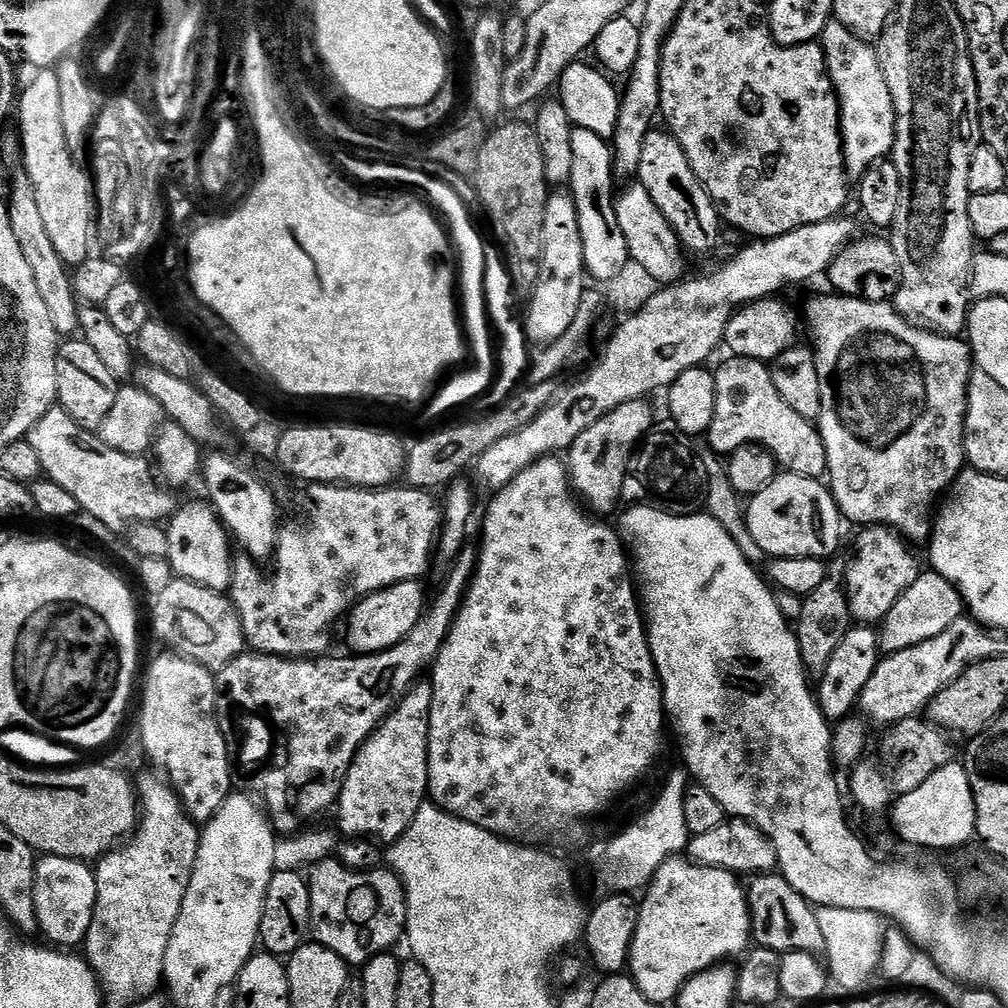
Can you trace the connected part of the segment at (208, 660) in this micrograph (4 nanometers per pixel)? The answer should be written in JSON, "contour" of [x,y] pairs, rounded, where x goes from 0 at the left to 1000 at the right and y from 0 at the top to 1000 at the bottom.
{"contour":[[[172,573],[169,581],[165,581],[165,585],[161,585],[161,589],[157,589],[150,598],[151,623],[155,626],[156,633],[170,646],[187,651],[202,663],[220,664],[228,657],[232,657],[232,653],[236,653],[238,648],[243,646],[244,636],[240,617],[236,613],[236,605],[223,588],[213,587],[204,581],[196,581],[196,577]]]}

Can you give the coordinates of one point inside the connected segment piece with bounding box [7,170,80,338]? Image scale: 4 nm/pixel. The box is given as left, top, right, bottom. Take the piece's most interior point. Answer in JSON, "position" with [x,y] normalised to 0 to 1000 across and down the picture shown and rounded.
{"position":[51,273]}

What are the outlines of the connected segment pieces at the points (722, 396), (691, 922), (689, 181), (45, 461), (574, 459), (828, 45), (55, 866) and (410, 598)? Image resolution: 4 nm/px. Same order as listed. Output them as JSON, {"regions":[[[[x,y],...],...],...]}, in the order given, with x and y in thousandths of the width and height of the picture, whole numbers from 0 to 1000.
{"regions":[[[[726,353],[714,366],[709,366],[708,419],[704,419],[700,438],[708,447],[717,450],[725,450],[737,440],[754,440],[766,447],[771,461],[779,469],[805,476],[816,473],[821,467],[821,459],[811,422],[776,399],[776,391],[768,387],[762,367],[759,358],[739,353]]],[[[678,848],[667,849],[664,853],[657,855],[653,859],[653,863],[647,869],[647,873],[638,882],[637,892],[634,894],[635,906],[633,907],[633,919],[629,923],[629,935],[627,941],[623,947],[622,963],[625,965],[628,974],[633,978],[633,982],[637,982],[637,986],[641,986],[641,990],[645,990],[645,994],[649,994],[652,998],[659,998],[672,991],[676,982],[681,978],[681,974],[685,970],[688,970],[692,965],[699,964],[702,960],[708,960],[711,956],[717,956],[725,953],[725,948],[734,950],[743,943],[744,938],[747,936],[746,931],[746,908],[742,902],[742,886],[737,876],[733,877],[731,866],[721,865],[715,861],[702,861],[698,857],[688,857],[686,853]]],[[[648,129],[641,133],[637,141],[633,182],[641,185],[645,196],[649,196],[649,204],[653,204],[684,251],[691,250],[698,254],[712,245],[715,241],[716,215],[711,203],[707,202],[700,188],[692,181],[677,145],[662,130]]],[[[59,403],[52,404],[47,411],[40,416],[32,428],[28,430],[26,436],[30,438],[30,442],[34,442],[34,447],[38,450],[38,458],[42,458],[42,469],[47,475],[58,478],[58,482],[63,482],[69,491],[73,493],[73,498],[77,498],[80,508],[85,510],[93,510],[93,514],[97,514],[97,518],[101,518],[105,522],[109,522],[109,526],[122,529],[124,526],[131,523],[133,520],[154,520],[156,518],[163,518],[170,513],[171,509],[177,503],[177,496],[174,496],[172,489],[154,471],[153,473],[147,469],[146,455],[130,452],[129,450],[121,450],[117,446],[113,446],[109,442],[105,442],[99,438],[98,432],[94,428],[82,425],[77,419],[73,419],[73,415],[69,415],[69,411],[65,411],[65,407]]],[[[642,396],[617,399],[612,405],[605,407],[605,411],[589,419],[589,423],[577,427],[577,431],[573,431],[573,435],[562,449],[565,483],[577,497],[578,503],[592,513],[603,514],[607,507],[610,509],[616,503],[615,487],[623,469],[623,462],[627,459],[635,438],[649,425],[643,400]]],[[[824,19],[813,35],[813,46],[817,51],[821,80],[825,82],[829,100],[833,103],[833,142],[837,152],[837,170],[842,176],[858,175],[868,163],[884,156],[889,140],[889,114],[877,70],[873,67],[870,49],[853,39],[839,26]]],[[[51,847],[41,848],[35,862],[34,899],[38,903],[39,924],[44,925],[43,932],[67,942],[74,941],[71,940],[74,937],[75,939],[82,938],[95,902],[94,864],[82,853]]],[[[400,575],[390,583],[380,583],[349,600],[349,606],[343,612],[345,639],[349,642],[346,644],[353,649],[378,647],[402,635],[423,606],[419,580],[417,575]]]]}

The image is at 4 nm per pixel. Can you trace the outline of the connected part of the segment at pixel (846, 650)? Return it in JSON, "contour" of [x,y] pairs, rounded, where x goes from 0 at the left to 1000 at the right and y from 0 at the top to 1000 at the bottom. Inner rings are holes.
{"contour":[[[842,622],[839,633],[835,633],[835,641],[827,645],[823,657],[819,657],[817,667],[808,679],[810,699],[822,716],[842,713],[850,705],[855,685],[859,677],[863,677],[863,669],[867,669],[867,665],[873,660],[875,648],[872,641],[873,633],[868,622]]]}

